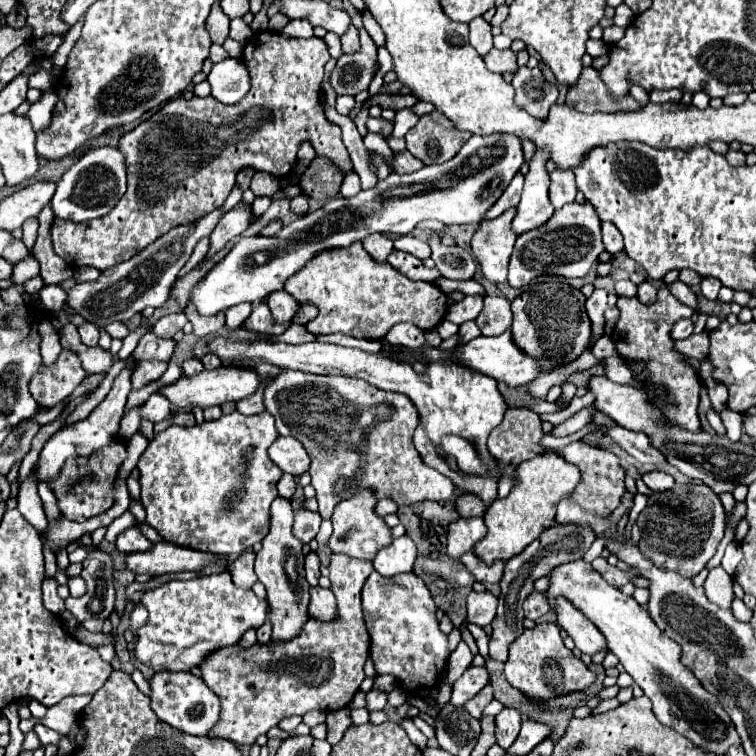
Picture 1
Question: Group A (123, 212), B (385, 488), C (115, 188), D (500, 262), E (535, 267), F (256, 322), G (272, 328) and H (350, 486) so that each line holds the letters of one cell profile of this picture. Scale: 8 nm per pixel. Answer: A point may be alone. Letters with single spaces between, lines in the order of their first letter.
A
B H
C
D
E
F G

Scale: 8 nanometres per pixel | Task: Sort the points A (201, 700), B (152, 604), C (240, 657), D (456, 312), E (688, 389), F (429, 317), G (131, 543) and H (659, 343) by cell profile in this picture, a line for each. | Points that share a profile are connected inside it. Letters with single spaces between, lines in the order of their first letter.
A
B
C
D
E H
F
G

